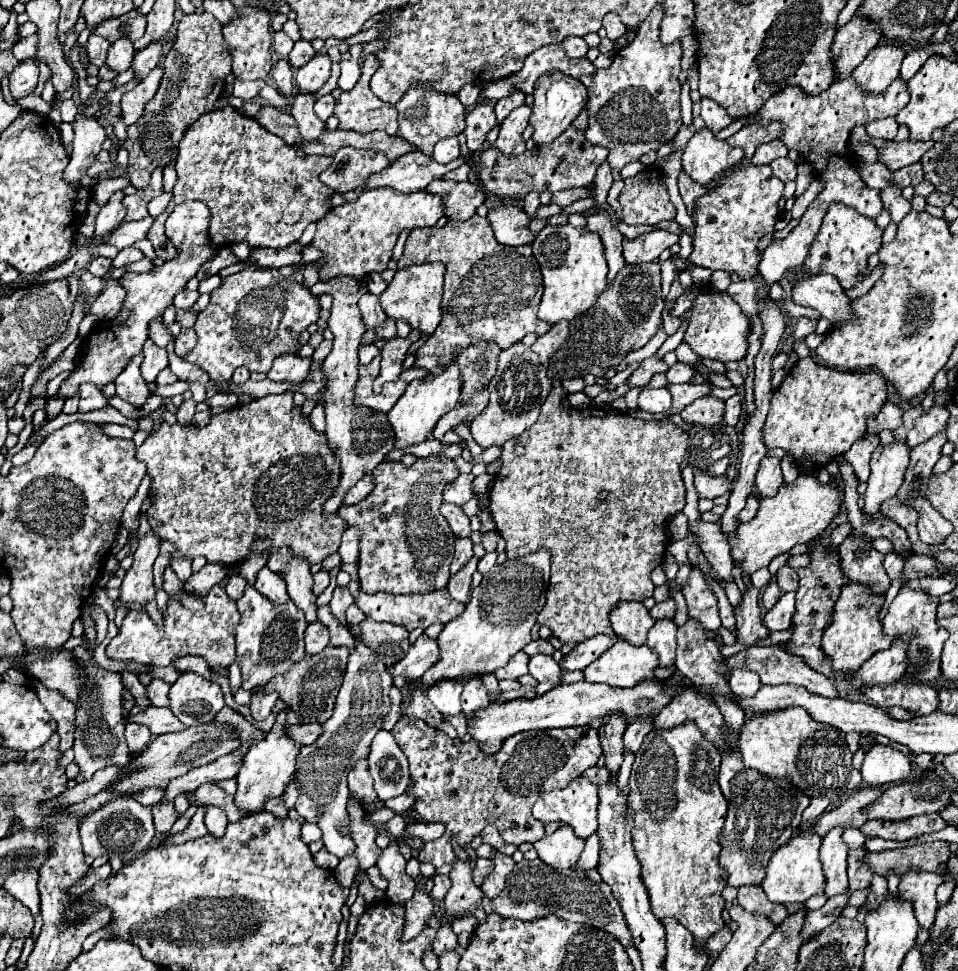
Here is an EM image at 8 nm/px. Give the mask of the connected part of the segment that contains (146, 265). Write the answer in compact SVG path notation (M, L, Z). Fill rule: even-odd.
M147 257L142 258L139 261L130 263L125 266L125 272L132 271L135 273L143 273L151 271L154 268L154 264Z

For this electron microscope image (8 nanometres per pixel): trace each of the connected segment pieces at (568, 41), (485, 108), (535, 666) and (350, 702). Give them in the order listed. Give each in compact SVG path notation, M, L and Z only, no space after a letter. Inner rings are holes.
M570 36L563 40L561 46L570 58L585 57L589 48L583 38Z
M488 99L488 103L478 103L468 115L466 115L466 145L470 151L482 149L486 133L496 125L496 113L494 113L496 101Z
M538 653L538 655L532 655L530 659L532 659L532 663L528 665L528 667L530 667L528 673L530 673L534 679L538 679L540 683L550 683L550 685L554 685L554 687L562 685L562 671L560 671L558 663L556 663L550 655Z
M356 639L356 651L350 653L348 669L340 693L336 697L334 713L322 725L322 733L318 735L318 739L310 745L304 745L296 759L294 783L300 797L294 809L308 823L316 823L322 829L324 847L330 853L338 855L340 859L356 851L352 837L342 835L342 829L348 827L350 823L350 815L346 811L348 805L346 775L354 763L368 757L372 737L382 729L382 717L386 717L390 711L390 695L388 695L390 687L392 687L392 675L388 675L384 663L380 663L376 655L366 645L362 645L360 639Z

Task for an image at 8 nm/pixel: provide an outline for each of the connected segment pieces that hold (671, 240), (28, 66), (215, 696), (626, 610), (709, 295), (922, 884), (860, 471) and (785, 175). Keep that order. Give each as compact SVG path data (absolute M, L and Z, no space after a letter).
M656 229L652 233L638 235L636 239L626 239L624 237L624 241L622 241L624 259L626 259L628 265L654 261L664 249L672 247L674 243L678 243L678 235L674 235L670 231L664 231L664 229Z
M32 59L22 61L10 73L10 93L12 93L14 99L30 95L34 91L36 83L38 83L38 67Z
M182 671L178 681L170 687L170 709L186 725L210 723L224 707L220 685L204 679L194 671Z
M636 601L620 603L612 611L610 621L618 639L624 639L636 647L646 643L646 633L656 623L650 611L642 603L636 603Z
M704 289L702 295L694 299L690 325L684 335L684 341L690 345L690 349L696 355L706 359L716 359L722 363L740 361L748 351L746 337L748 337L748 317L742 313L738 303L730 295L718 293L714 289Z
M904 875L900 881L900 899L912 903L920 929L930 929L936 915L936 887L942 883L942 875Z
M866 435L864 439L860 439L860 443L854 443L850 447L850 451L844 453L844 461L848 465L852 465L854 475L858 477L860 483L868 481L868 475L870 475L870 457L876 451L878 445L880 445L880 437L878 435Z
M784 157L784 159L774 159L774 161L770 163L770 167L772 167L774 175L776 175L780 181L784 181L784 183L796 179L796 163L790 161L788 157Z

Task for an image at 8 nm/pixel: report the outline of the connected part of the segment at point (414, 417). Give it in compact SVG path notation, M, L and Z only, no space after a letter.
M456 363L446 367L444 373L434 377L432 381L408 383L404 395L388 413L390 425L394 429L394 447L404 449L404 447L412 447L412 445L426 441L432 435L432 429L438 423L438 419L446 415L450 409L454 409L458 401L460 401L460 371Z

